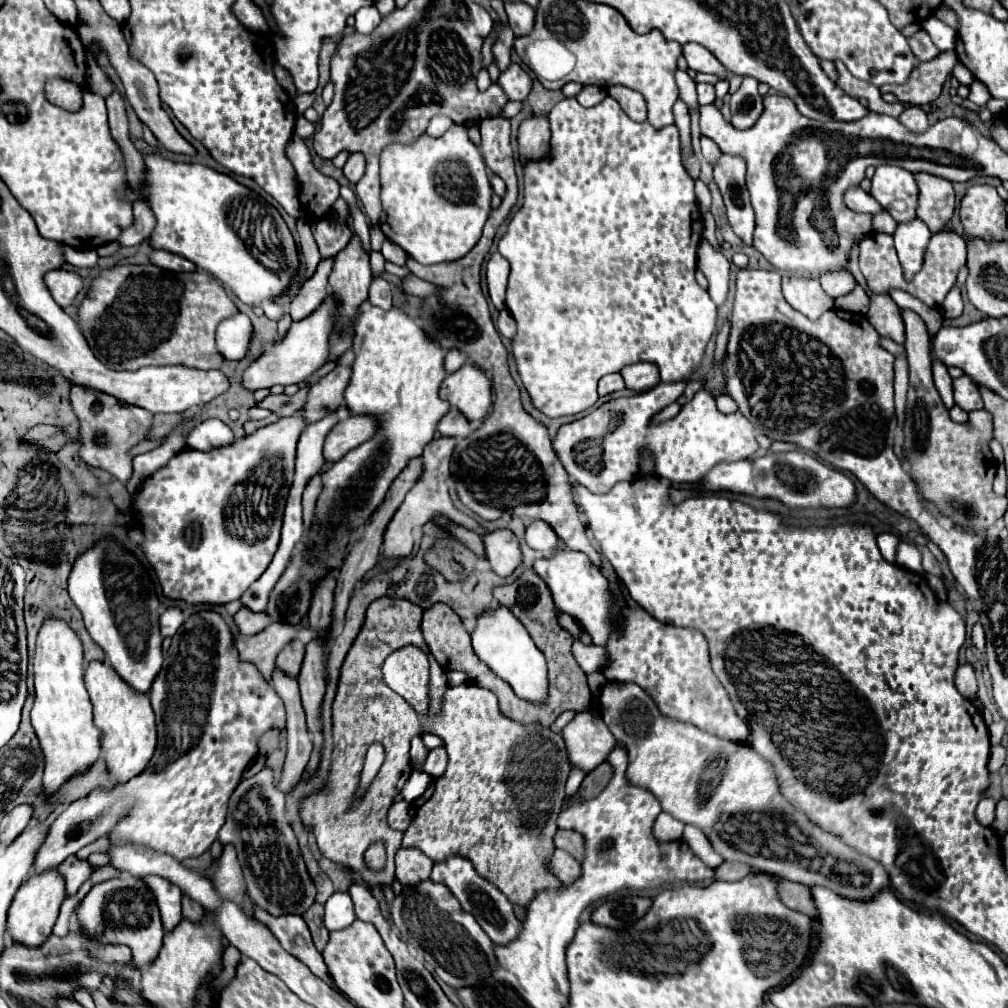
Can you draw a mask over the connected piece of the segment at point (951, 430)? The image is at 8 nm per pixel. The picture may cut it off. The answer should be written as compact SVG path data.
M901 309L901 317L905 323L905 351L909 361L909 391L903 421L903 455L909 465L909 475L917 485L917 493L931 503L941 517L951 519L953 525L965 531L985 533L1007 509L1007 499L993 493L997 463L989 449L989 439L993 437L991 417L981 409L969 413L967 425L951 421L933 383L927 327L911 309Z

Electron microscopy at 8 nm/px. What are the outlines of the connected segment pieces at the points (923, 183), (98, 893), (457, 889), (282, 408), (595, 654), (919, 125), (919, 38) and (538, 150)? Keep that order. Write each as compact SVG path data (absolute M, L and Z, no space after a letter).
M915 173L915 181L919 187L917 217L931 229L931 233L937 233L951 219L955 209L951 181L929 173Z
M117 877L93 885L93 889L77 907L75 923L79 929L83 929L89 937L93 937L99 943L129 945L133 949L133 965L137 965L137 969L145 969L153 959L157 959L165 935L153 893L147 889L143 879L133 877Z
M453 853L445 861L435 863L433 873L431 873L431 879L437 881L437 883L447 885L451 889L451 893L459 899L461 907L477 919L477 923L483 927L483 931L489 935L489 939L495 945L507 945L507 943L511 943L517 937L517 933L521 931L521 923L517 921L517 917L513 913L511 901L491 881L483 879L475 871L473 863L467 857Z
M301 387L291 397L283 395L283 393L281 395L271 395L271 397L265 397L265 401L261 401L259 407L265 407L265 409L277 413L279 417L291 417L291 415L295 415L303 407L307 391L309 391L309 387Z
M575 641L572 645L572 653L579 667L585 673L601 671L605 665L605 647L597 645L583 645Z
M911 105L911 107L905 107L905 111L901 113L901 119L899 119L907 129L911 129L911 131L917 131L917 133L921 133L921 131L925 131L927 127L929 127L929 123L927 123L927 113L921 109L921 107L915 107L915 105Z
M919 29L915 35L911 35L909 39L909 47L911 47L911 51L913 51L913 55L915 55L915 59L917 61L929 61L929 59L933 59L933 57L939 57L939 53L941 53L941 49L937 49L935 45L933 45L933 41L931 41L931 37L927 35L927 31L923 31L923 29Z
M533 115L519 125L519 153L521 163L525 159L543 157L549 153L549 119L545 115Z

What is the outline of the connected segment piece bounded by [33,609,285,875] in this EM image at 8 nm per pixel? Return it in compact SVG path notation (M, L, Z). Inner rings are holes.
M211 609L193 613L181 625L167 651L163 669L153 683L149 699L157 717L159 745L147 769L125 785L115 785L111 791L97 789L89 797L71 803L63 813L59 813L49 825L49 833L37 851L33 873L39 875L57 867L69 855L75 855L81 847L103 835L121 845L127 841L147 845L149 849L167 853L179 861L199 857L211 847L225 823L227 801L235 791L241 773L257 755L257 739L269 729L285 729L285 707L281 697L251 663L243 663L239 659L229 627L223 617Z

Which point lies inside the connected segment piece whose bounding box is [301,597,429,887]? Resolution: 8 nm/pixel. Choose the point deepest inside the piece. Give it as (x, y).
(366, 711)

